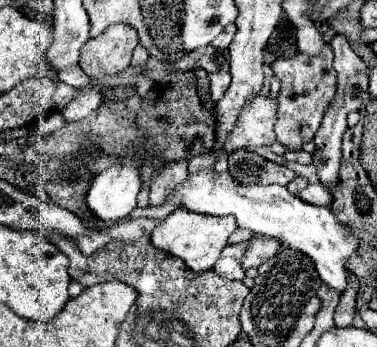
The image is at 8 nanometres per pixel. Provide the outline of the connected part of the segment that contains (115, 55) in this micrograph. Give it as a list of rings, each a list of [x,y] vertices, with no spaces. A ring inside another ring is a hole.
[[[112,25],[102,35],[88,39],[80,53],[80,67],[90,79],[122,73],[138,45],[138,35],[128,25]]]

